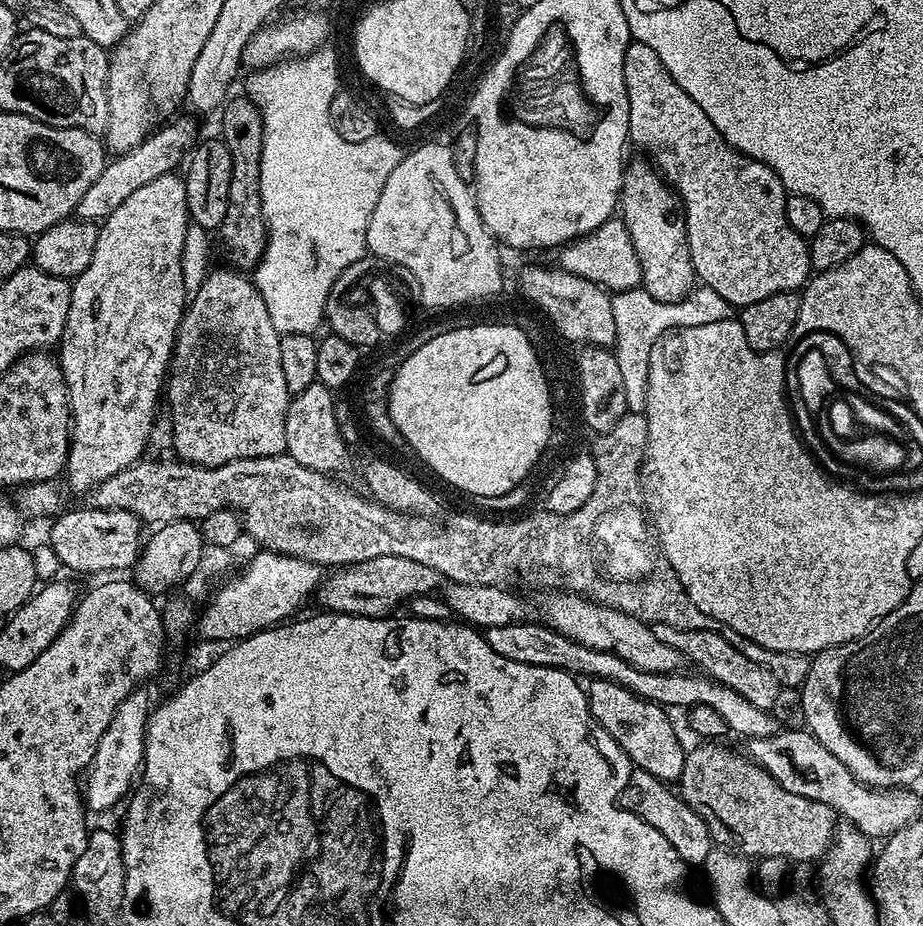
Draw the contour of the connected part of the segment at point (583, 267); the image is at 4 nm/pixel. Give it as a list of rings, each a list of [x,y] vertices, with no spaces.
[[[619,218],[602,222],[602,226],[598,226],[590,234],[563,245],[558,255],[560,255],[559,267],[569,271],[570,274],[580,275],[592,283],[599,284],[609,293],[626,292],[631,288],[641,287],[642,266],[638,262],[634,242],[630,242],[630,234],[624,221]]]

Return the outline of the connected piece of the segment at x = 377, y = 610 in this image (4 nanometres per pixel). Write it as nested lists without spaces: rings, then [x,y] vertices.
[[[383,556],[367,560],[361,564],[349,564],[341,567],[332,577],[323,581],[318,593],[320,608],[330,612],[345,612],[351,616],[388,616],[400,603],[411,602],[415,596],[430,596],[437,591],[435,589],[442,584],[442,577],[430,566],[422,566],[422,562],[414,562],[411,558],[394,558],[393,556]]]

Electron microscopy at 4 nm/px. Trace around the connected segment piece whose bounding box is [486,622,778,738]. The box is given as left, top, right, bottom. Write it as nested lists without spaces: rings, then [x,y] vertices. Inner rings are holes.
[[[517,622],[510,626],[487,629],[486,639],[488,645],[498,654],[502,654],[502,658],[510,658],[510,662],[526,662],[530,666],[560,668],[564,672],[571,672],[577,678],[588,676],[587,678],[595,678],[597,680],[609,680],[626,690],[630,690],[636,696],[641,696],[644,700],[649,700],[660,705],[665,710],[673,710],[672,708],[687,710],[694,706],[709,708],[716,711],[726,721],[729,733],[735,734],[737,732],[738,735],[744,736],[743,738],[775,736],[778,731],[776,720],[772,717],[773,713],[769,709],[759,708],[750,702],[746,702],[746,698],[742,698],[742,694],[738,694],[734,690],[722,686],[716,680],[709,679],[703,674],[691,676],[688,670],[678,672],[647,672],[646,670],[638,670],[638,666],[630,666],[630,662],[622,662],[622,658],[618,658],[616,654],[610,654],[606,650],[594,650],[590,646],[582,646],[580,642],[574,642],[570,638],[566,638],[562,633],[557,632],[555,628],[550,628],[543,622],[537,622],[537,624],[528,623]]]

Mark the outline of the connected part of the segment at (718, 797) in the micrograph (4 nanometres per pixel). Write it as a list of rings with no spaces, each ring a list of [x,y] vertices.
[[[700,742],[697,748],[689,747],[684,754],[682,774],[678,781],[680,797],[706,822],[713,841],[745,858],[786,858],[804,864],[807,860],[819,861],[828,852],[832,837],[836,835],[838,817],[830,806],[790,794],[782,790],[765,768],[760,768],[747,755],[731,752],[720,742]]]

